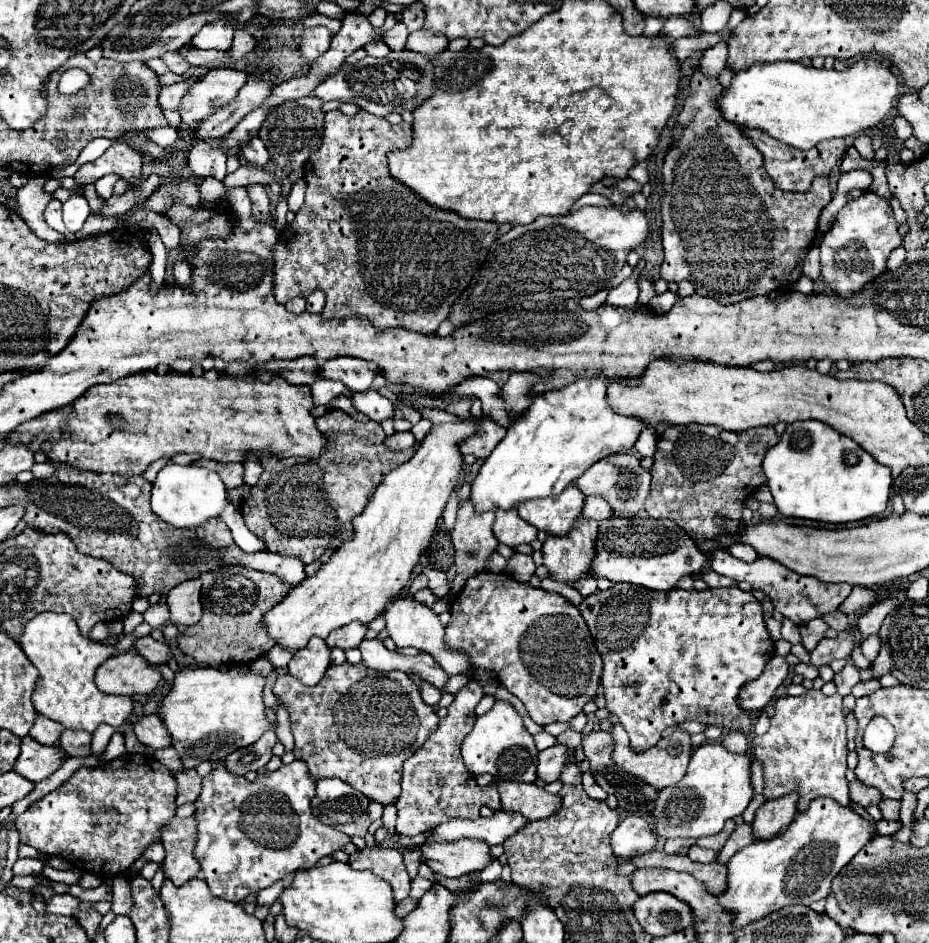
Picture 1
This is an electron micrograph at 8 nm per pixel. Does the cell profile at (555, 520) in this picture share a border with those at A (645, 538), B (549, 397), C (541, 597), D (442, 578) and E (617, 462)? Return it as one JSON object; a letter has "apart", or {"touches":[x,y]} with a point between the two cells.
{"A":"apart","B":{"touches":[545,496]},"C":"apart","D":"apart","E":{"touches":[580,489]}}

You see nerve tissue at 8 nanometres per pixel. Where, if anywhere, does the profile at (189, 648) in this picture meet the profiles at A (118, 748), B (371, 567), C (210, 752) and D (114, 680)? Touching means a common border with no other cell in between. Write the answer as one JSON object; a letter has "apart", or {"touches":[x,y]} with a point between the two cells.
{"A":"apart","B":{"touches":[268,611]},"C":{"touches":[206,666]},"D":"apart"}

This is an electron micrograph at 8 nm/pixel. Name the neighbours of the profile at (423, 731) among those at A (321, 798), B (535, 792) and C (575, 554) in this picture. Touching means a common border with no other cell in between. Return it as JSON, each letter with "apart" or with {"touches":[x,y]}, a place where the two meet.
{"A":{"touches":[346,783]},"B":"apart","C":"apart"}

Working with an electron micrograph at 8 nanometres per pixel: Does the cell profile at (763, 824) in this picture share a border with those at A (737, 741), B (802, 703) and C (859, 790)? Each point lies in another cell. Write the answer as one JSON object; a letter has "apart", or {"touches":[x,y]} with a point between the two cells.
{"A":"apart","B":{"touches":[785,794]},"C":"apart"}

